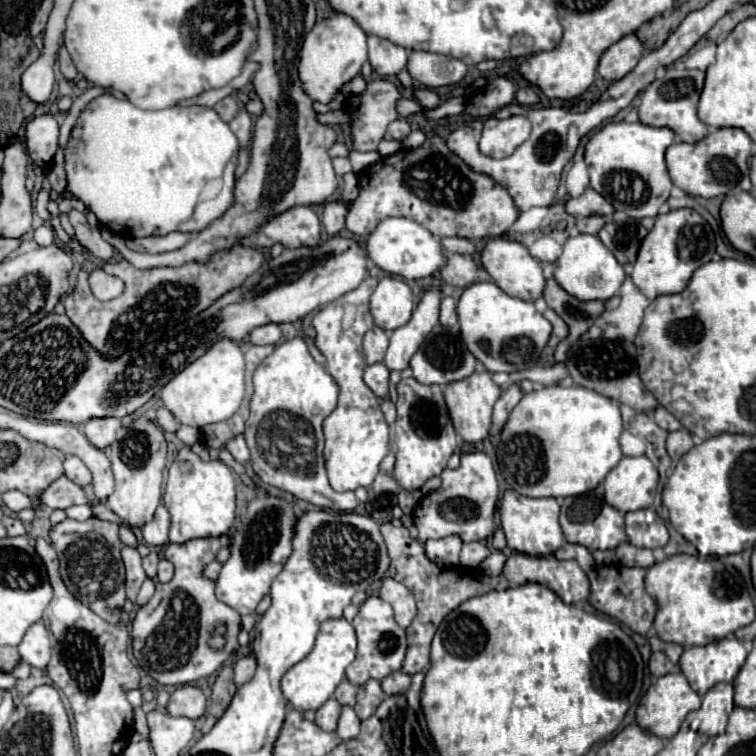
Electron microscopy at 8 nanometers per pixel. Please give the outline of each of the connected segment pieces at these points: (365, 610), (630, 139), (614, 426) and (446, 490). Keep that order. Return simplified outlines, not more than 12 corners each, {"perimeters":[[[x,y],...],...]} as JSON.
{"perimeters":[[[366,598],[352,620],[352,684],[402,668],[406,632],[392,606]],[[608,122],[586,144],[590,186],[634,220],[672,190],[670,128]],[[584,386],[522,396],[498,464],[566,498],[620,462],[620,406]],[[484,452],[462,454],[414,508],[420,542],[494,534],[498,480]]]}

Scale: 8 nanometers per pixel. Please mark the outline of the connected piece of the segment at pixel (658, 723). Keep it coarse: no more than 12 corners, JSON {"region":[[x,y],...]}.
{"region":[[684,674],[658,678],[636,708],[636,722],[672,738],[700,696]]}

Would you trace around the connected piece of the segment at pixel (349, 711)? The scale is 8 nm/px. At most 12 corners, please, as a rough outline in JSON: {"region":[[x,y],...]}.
{"region":[[344,706],[336,734],[350,740],[360,732],[354,708]]}

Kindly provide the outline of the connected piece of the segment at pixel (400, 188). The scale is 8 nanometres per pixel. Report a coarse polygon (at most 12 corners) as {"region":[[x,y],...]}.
{"region":[[440,136],[358,174],[346,228],[404,216],[436,238],[494,238],[508,190]]}

